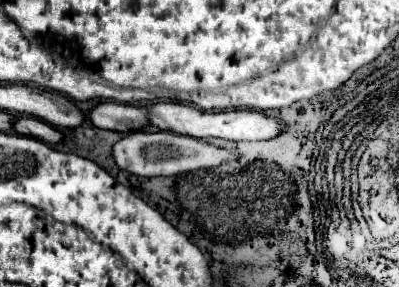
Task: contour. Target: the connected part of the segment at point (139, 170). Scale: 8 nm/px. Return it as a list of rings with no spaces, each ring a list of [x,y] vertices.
[[[138,131],[138,133],[128,133],[122,141],[114,145],[114,159],[120,169],[126,169],[134,175],[142,175],[142,177],[164,175],[166,177],[166,175],[178,175],[178,173],[188,173],[198,169],[212,169],[232,159],[238,159],[238,155],[224,147],[210,145],[204,139],[184,137],[170,131],[154,131],[154,133]]]

